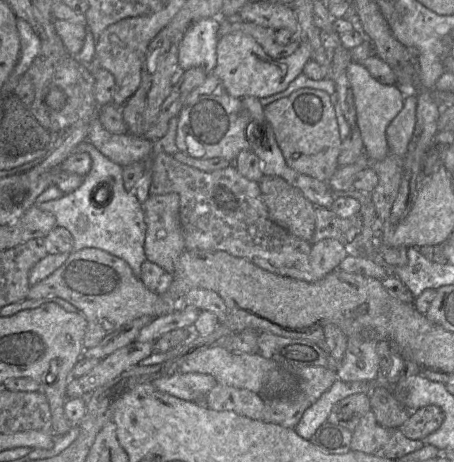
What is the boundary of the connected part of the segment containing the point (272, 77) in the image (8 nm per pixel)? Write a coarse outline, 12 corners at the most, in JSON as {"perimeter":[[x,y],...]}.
{"perimeter":[[249,35],[219,39],[212,74],[229,95],[284,91],[311,59],[306,43],[273,59]]}

